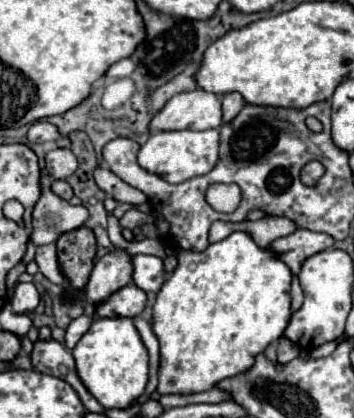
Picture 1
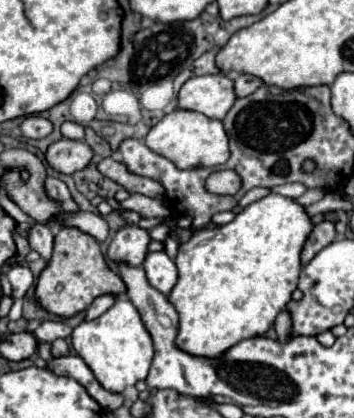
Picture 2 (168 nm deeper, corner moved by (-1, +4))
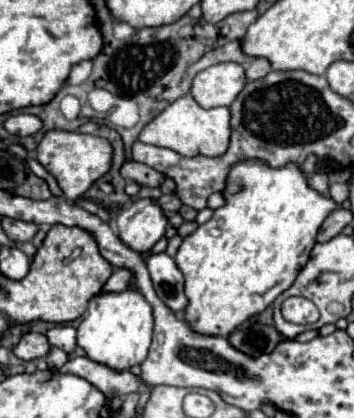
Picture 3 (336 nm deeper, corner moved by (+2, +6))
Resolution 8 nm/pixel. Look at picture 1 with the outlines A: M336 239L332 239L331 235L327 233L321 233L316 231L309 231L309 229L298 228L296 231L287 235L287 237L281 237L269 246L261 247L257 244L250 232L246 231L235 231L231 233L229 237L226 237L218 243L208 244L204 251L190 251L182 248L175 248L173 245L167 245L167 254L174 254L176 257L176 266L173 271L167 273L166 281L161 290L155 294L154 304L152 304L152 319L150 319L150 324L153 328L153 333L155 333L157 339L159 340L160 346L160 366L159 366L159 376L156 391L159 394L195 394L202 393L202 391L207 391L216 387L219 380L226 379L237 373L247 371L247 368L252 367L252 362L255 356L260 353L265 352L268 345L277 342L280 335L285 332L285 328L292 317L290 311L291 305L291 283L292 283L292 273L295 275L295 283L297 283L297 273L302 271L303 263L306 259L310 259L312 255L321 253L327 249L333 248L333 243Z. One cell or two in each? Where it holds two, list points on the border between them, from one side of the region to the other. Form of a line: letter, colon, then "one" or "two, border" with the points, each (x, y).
A: two, border (267, 246), (275, 251), (278, 257), (291, 270)

